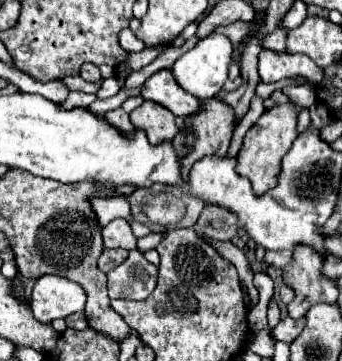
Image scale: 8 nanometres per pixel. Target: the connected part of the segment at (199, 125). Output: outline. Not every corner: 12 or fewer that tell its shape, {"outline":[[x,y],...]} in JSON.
{"outline":[[207,98],[199,114],[175,118],[173,146],[187,178],[195,160],[225,156],[235,130],[231,106]]}

